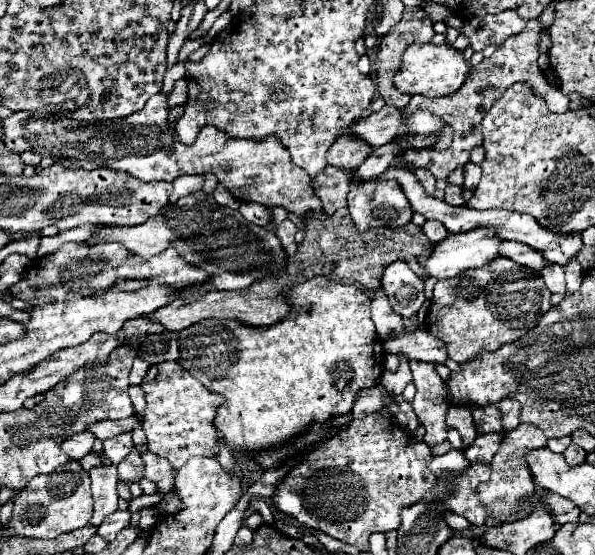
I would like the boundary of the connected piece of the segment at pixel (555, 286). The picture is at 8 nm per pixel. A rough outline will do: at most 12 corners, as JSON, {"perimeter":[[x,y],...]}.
{"perimeter":[[546,265],[542,273],[550,293],[564,293],[564,267]]}

